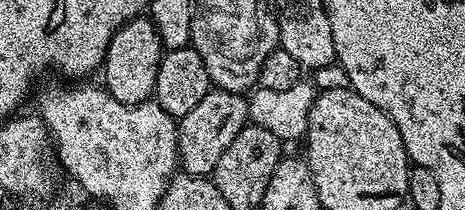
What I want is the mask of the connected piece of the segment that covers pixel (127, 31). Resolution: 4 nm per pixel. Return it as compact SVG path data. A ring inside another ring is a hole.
M138 17L127 21L114 33L107 45L103 64L105 90L111 97L115 97L115 101L123 101L123 105L150 102L154 98L155 77L159 77L162 54L161 38L152 19Z

